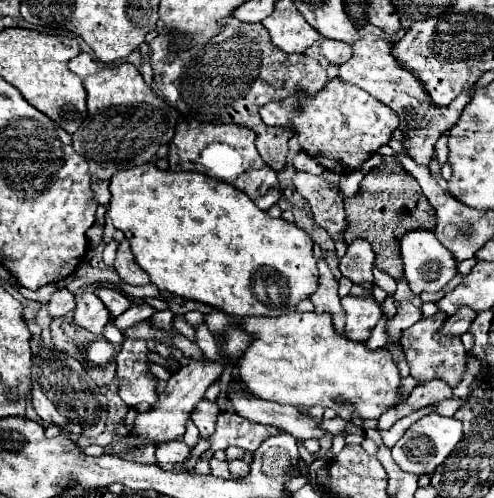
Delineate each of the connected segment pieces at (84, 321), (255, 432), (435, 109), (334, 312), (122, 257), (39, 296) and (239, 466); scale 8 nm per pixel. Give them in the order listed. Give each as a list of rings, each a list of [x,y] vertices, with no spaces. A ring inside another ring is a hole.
[[[84,292],[84,294],[76,296],[76,310],[74,310],[76,326],[80,326],[92,334],[100,334],[108,320],[110,320],[110,314],[106,312],[106,308],[102,308],[102,302],[98,300],[96,294]]]
[[[228,400],[228,412],[218,416],[216,432],[208,438],[208,442],[212,452],[220,448],[224,450],[228,446],[238,446],[254,452],[262,444],[262,440],[266,440],[266,436],[274,436],[274,434],[278,434],[278,428],[254,424],[254,422],[242,420],[240,416],[234,416],[234,410],[230,408],[230,400]]]
[[[364,36],[354,44],[354,54],[348,62],[340,64],[338,68],[338,78],[344,84],[352,84],[358,86],[362,90],[366,90],[370,96],[374,96],[376,100],[380,100],[382,104],[386,104],[388,108],[392,108],[398,118],[400,124],[398,128],[404,134],[402,146],[408,150],[408,156],[420,164],[420,166],[428,166],[432,156],[434,156],[434,144],[442,134],[448,134],[456,122],[460,120],[464,108],[470,104],[472,100],[472,92],[474,88],[464,90],[458,100],[454,100],[450,106],[436,106],[432,102],[432,98],[426,94],[426,90],[418,84],[418,80],[414,80],[408,72],[402,72],[402,68],[398,68],[398,64],[394,64],[394,56],[390,54],[392,44],[386,38],[380,36]]]
[[[318,260],[318,270],[320,270],[320,286],[318,286],[318,292],[314,292],[314,296],[310,296],[310,300],[316,306],[318,314],[328,312],[332,316],[334,330],[342,334],[346,314],[342,312],[342,306],[340,306],[338,282],[334,280],[334,276],[332,276],[332,272],[324,260]]]
[[[126,240],[120,242],[118,252],[116,252],[116,260],[114,260],[114,270],[118,272],[122,282],[128,282],[132,286],[144,286],[150,282],[150,278],[146,276],[146,272],[142,272],[142,268],[138,268],[132,252],[130,252],[130,244]]]
[[[58,284],[42,286],[42,288],[37,291],[32,291],[21,286],[19,286],[16,290],[27,299],[38,300],[38,302],[42,302],[42,304],[48,304],[48,302],[50,302],[50,296],[52,296],[52,292],[56,292],[56,290],[58,290]]]
[[[236,460],[236,462],[230,462],[230,472],[234,480],[242,480],[250,474],[250,466],[244,460]]]

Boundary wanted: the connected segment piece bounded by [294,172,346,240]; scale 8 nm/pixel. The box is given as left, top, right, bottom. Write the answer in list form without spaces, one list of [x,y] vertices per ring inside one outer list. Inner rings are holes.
[[[296,172],[294,188],[306,200],[314,212],[314,220],[322,226],[332,240],[344,240],[346,216],[344,216],[344,198],[338,184],[326,182],[322,176]]]

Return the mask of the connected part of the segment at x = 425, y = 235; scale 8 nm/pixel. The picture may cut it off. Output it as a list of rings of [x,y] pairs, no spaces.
[[[412,230],[406,236],[402,236],[400,256],[404,262],[404,278],[414,294],[440,290],[456,276],[456,266],[458,266],[456,258],[452,256],[450,250],[446,250],[440,244],[440,240],[430,230]]]

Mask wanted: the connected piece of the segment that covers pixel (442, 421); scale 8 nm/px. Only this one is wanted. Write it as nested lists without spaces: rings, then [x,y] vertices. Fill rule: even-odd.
[[[428,414],[424,418],[420,418],[418,422],[414,422],[404,436],[394,444],[392,448],[392,458],[394,462],[412,474],[432,474],[434,468],[438,464],[442,464],[442,460],[446,460],[446,456],[450,456],[450,452],[458,446],[458,442],[462,440],[462,422],[458,422],[456,418],[444,418],[440,414]]]

